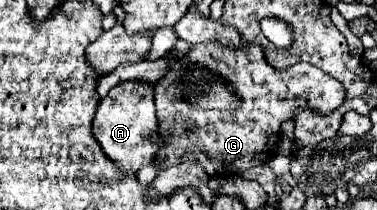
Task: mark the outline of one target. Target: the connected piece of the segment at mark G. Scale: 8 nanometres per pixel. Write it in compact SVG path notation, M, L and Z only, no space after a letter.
M198 44L198 48L192 48L188 52L188 58L194 58L196 66L206 68L214 72L214 76L222 78L222 82L238 98L242 98L242 106L234 112L204 112L184 102L185 91L181 85L172 84L166 90L156 88L156 116L160 120L158 134L164 138L164 146L158 150L154 162L158 162L162 170L180 162L196 162L204 168L208 176L232 176L238 172L246 172L254 166L262 166L276 152L276 144L280 138L278 134L280 124L284 120L292 120L298 108L310 108L318 112L320 116L326 116L334 112L344 102L344 96L346 96L344 86L336 78L332 78L330 74L322 72L320 68L312 64L295 64L280 71L270 68L270 64L266 64L262 56L262 48L250 48L250 52L246 52L246 48L240 46L240 50L234 52L234 48L222 48L222 44Z

